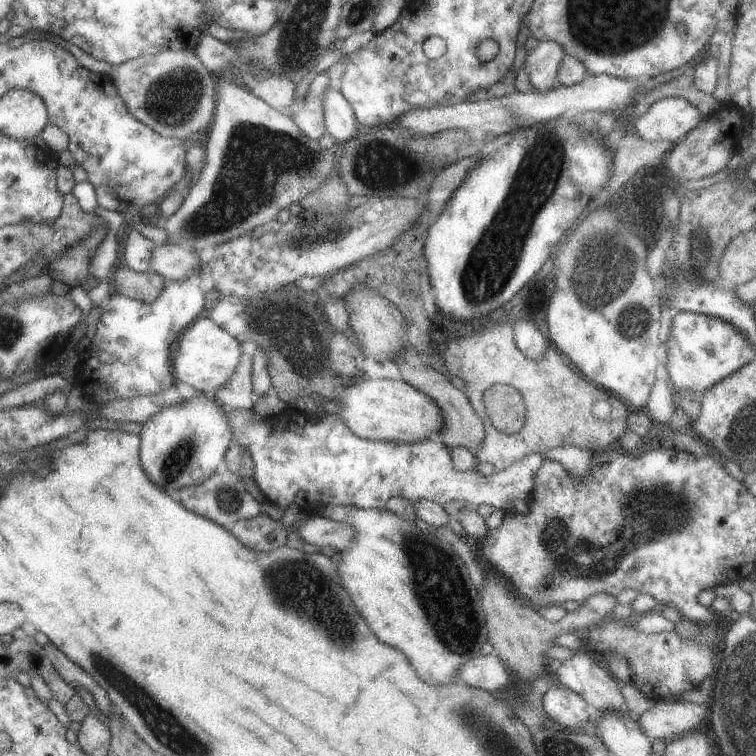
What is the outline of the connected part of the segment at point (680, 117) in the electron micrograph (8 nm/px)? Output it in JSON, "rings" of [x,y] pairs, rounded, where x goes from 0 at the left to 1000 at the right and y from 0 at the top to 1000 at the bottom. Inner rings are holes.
{"rings":[[[874,130],[836,159],[836,169],[849,185],[881,187],[889,193],[930,159],[919,140],[903,130]]]}

